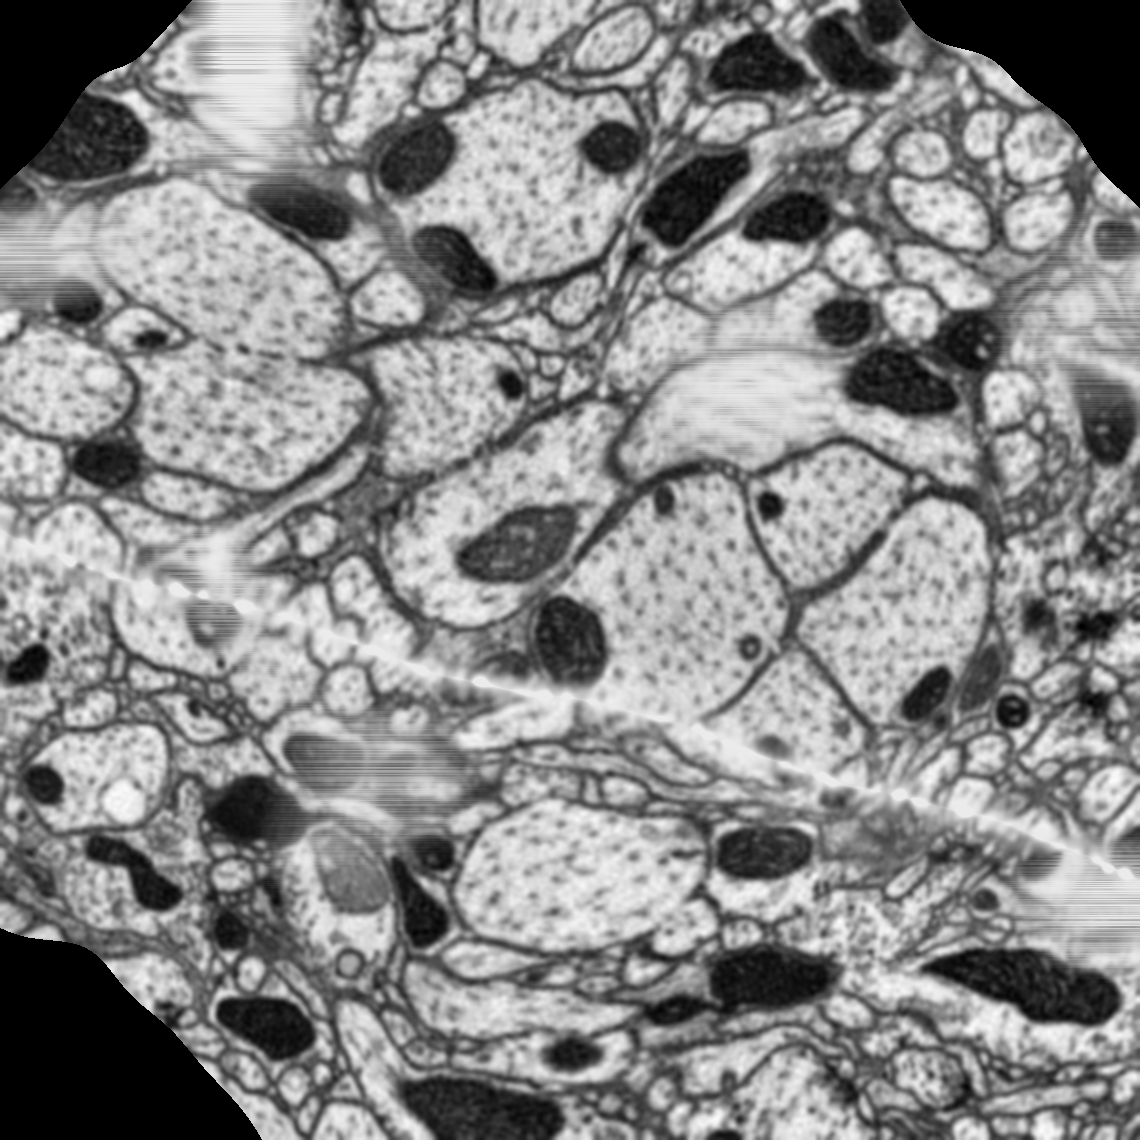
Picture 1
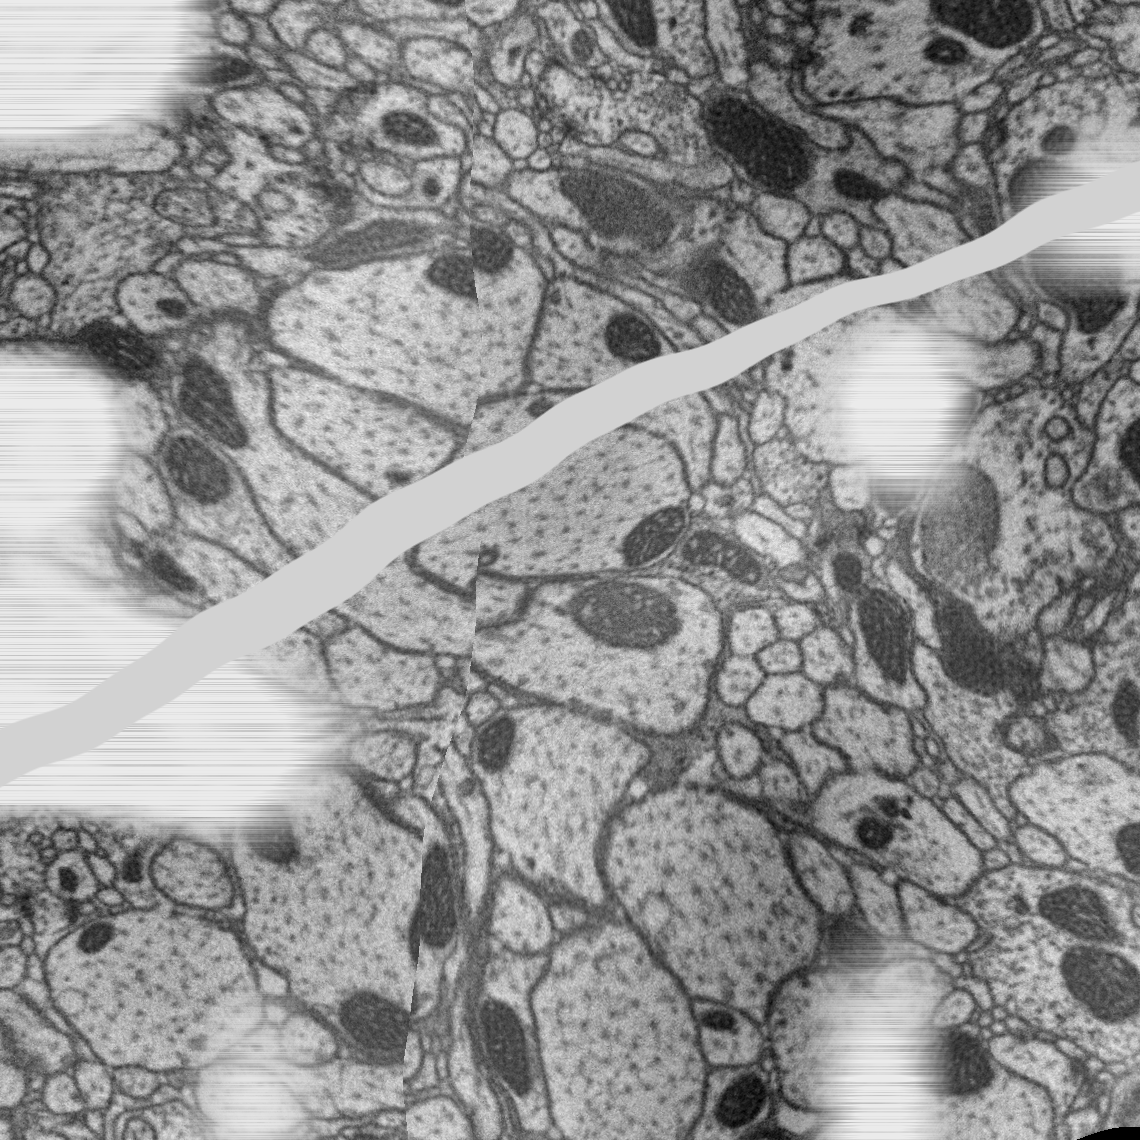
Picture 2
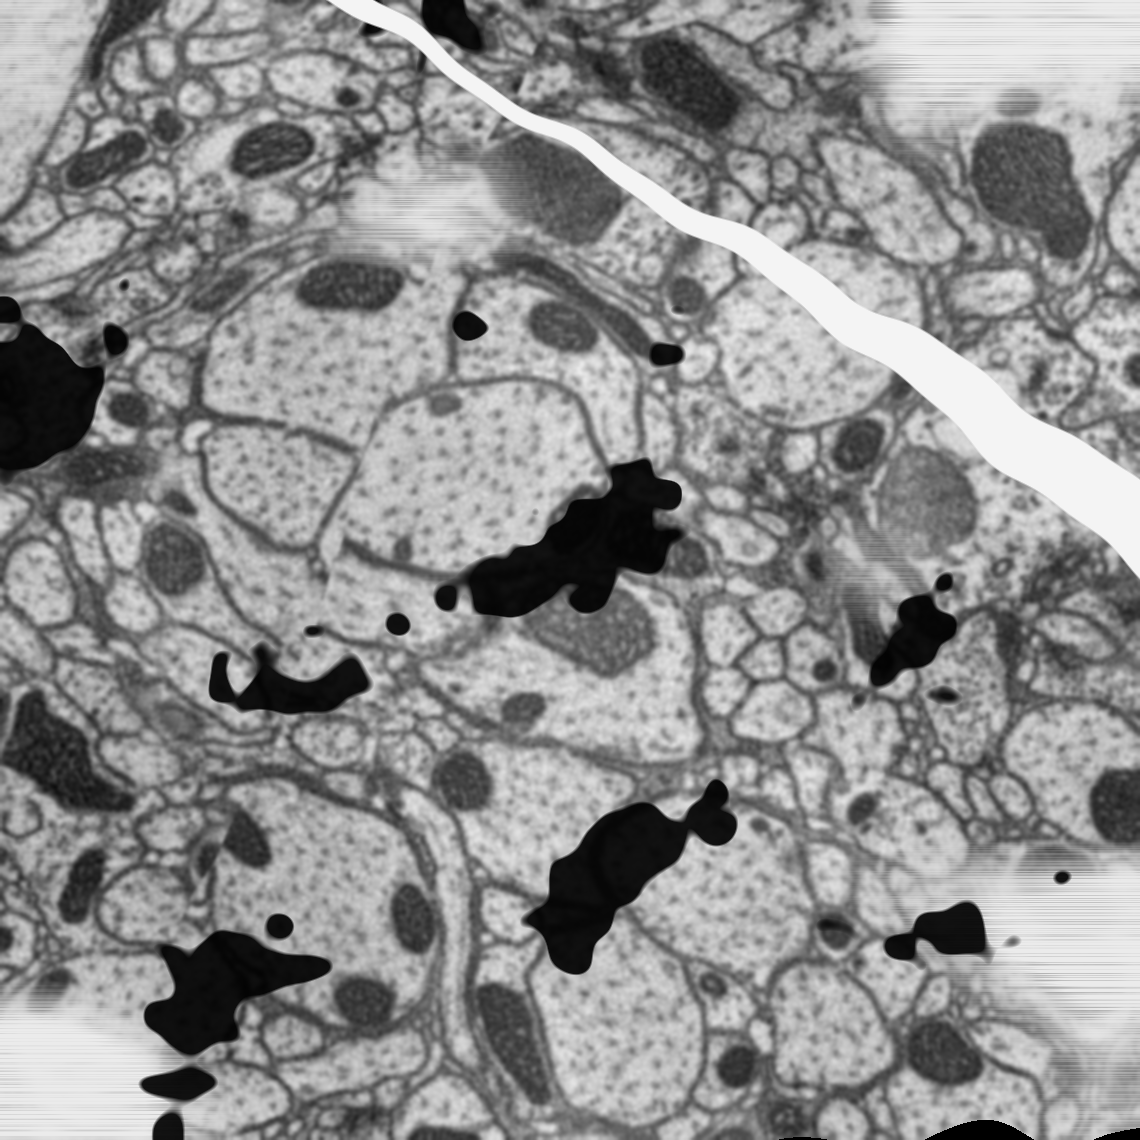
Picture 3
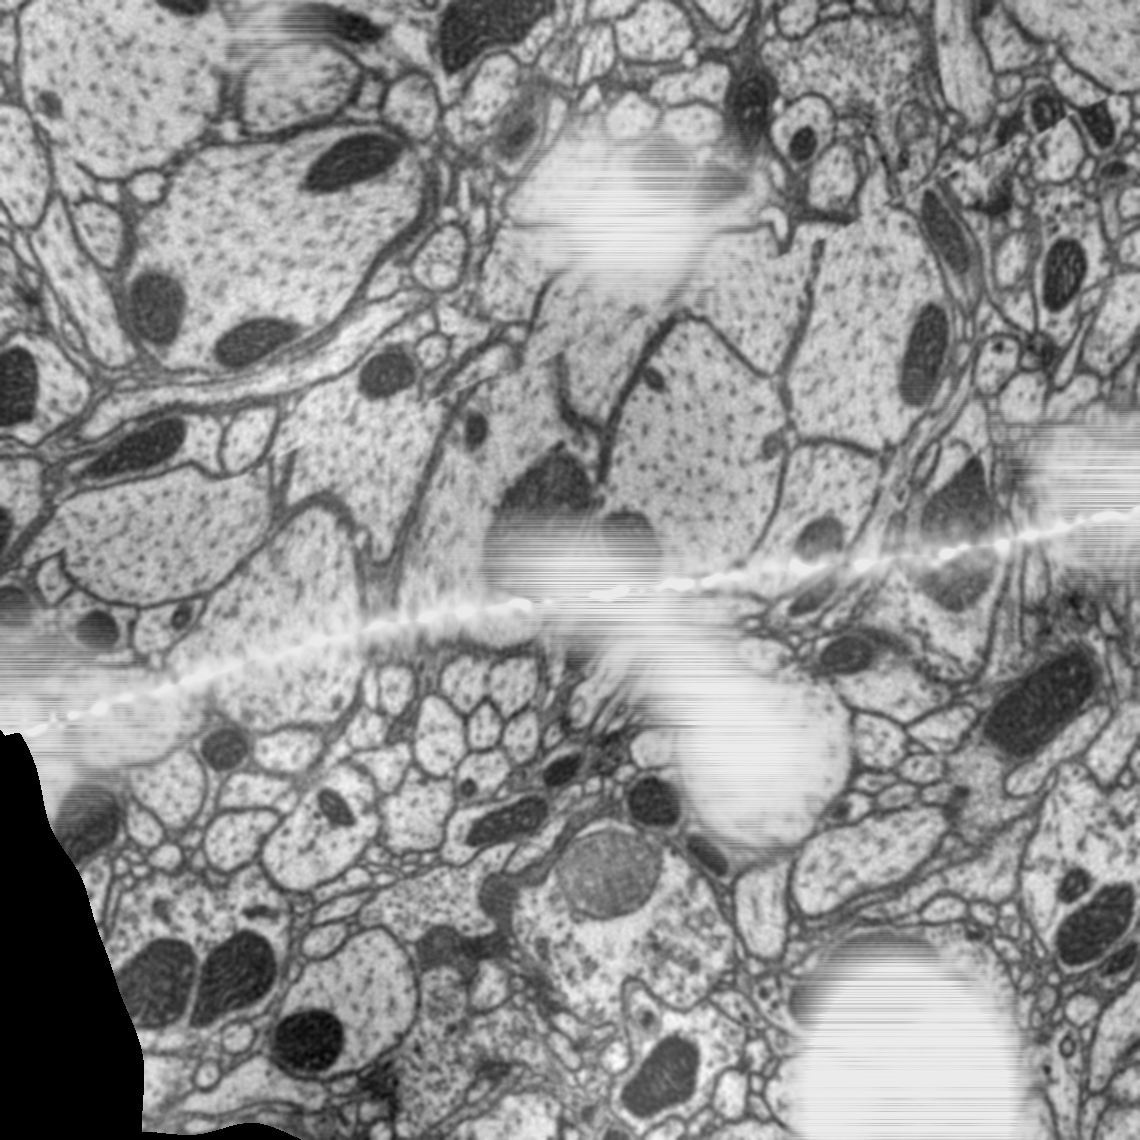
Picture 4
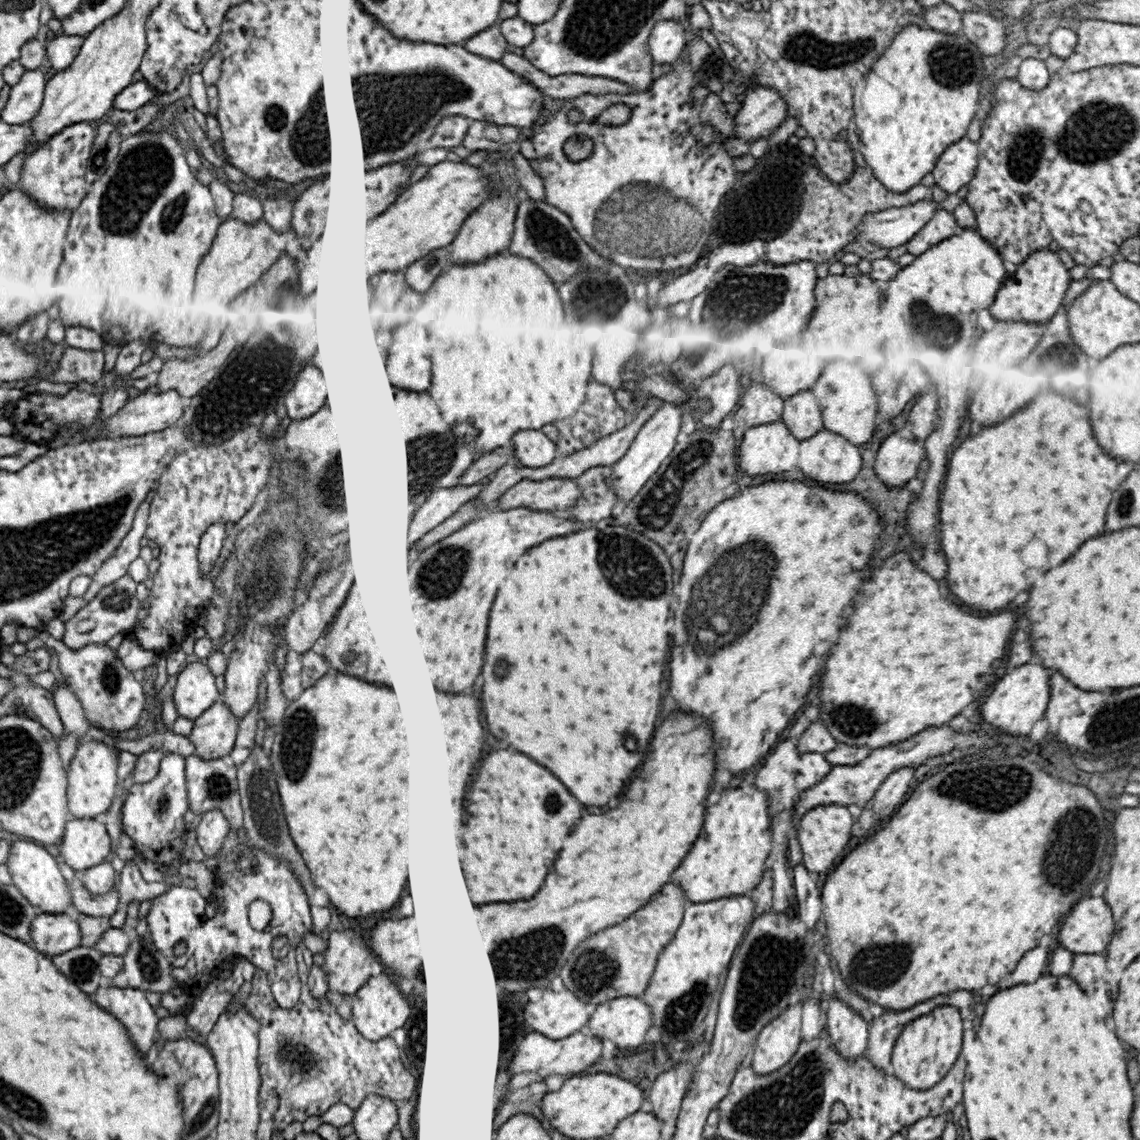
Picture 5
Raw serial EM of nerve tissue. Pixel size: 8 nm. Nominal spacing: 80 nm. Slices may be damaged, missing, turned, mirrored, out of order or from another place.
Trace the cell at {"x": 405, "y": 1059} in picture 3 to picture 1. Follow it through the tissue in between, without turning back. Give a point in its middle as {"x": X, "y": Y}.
{"x": 387, "y": 76}

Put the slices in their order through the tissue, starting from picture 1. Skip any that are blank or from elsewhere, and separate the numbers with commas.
1, 5, 2, 4, 3

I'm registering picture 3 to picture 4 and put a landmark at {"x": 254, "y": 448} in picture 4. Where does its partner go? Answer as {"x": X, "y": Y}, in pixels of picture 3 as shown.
{"x": 512, "y": 902}

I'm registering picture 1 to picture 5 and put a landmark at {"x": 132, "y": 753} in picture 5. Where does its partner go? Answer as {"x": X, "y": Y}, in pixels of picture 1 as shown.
{"x": 1049, "y": 790}

